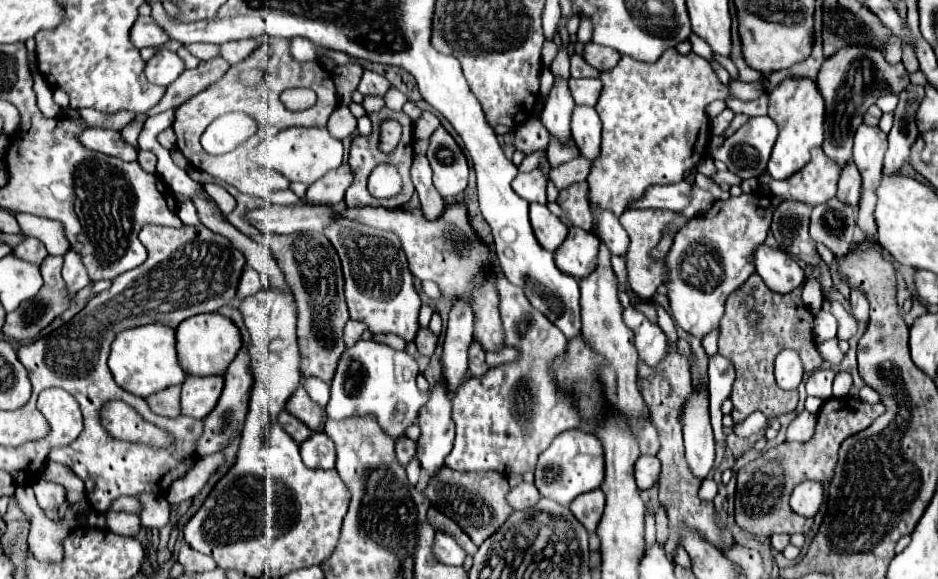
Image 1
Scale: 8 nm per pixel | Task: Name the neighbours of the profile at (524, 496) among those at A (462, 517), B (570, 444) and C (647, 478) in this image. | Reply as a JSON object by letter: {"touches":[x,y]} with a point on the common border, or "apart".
{"A":{"touches":[507,500]},"B":{"touches":[537,489]},"C":"apart"}

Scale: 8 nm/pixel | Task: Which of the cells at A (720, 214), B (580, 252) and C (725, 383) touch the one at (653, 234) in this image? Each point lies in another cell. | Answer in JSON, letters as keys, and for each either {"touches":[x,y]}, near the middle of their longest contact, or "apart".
{"A":{"touches":[665,270]},"B":"apart","C":"apart"}

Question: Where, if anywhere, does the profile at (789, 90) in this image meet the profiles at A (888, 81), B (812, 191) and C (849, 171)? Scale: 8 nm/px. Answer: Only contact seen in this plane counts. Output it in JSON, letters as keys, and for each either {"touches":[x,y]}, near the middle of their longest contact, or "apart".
{"A":{"touches":[824,112]},"B":{"touches":[796,171]},"C":"apart"}

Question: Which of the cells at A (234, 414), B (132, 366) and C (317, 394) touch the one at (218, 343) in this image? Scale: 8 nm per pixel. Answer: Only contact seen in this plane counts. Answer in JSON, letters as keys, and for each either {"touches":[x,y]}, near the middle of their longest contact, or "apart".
{"A":{"touches":[231,362]},"B":{"touches":[177,353]},"C":"apart"}

